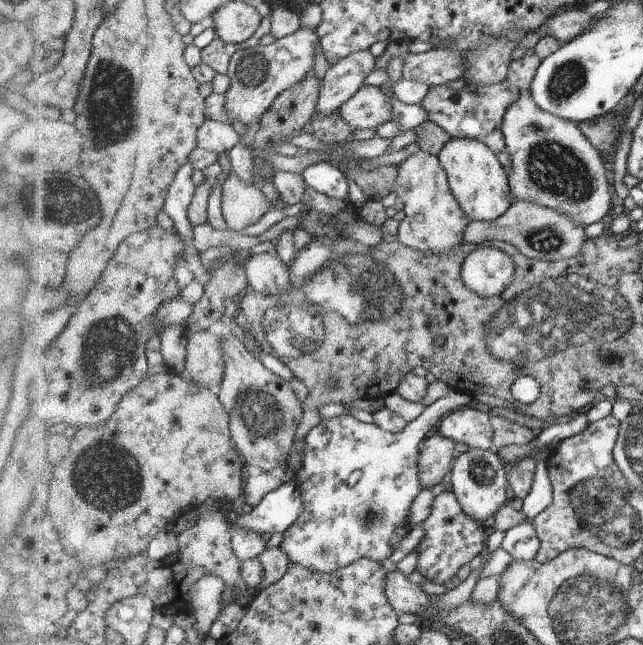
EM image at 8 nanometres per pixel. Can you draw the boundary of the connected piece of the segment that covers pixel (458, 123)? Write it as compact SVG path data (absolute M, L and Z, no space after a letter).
M462 79L428 88L426 98L420 106L428 112L428 120L435 122L450 134L451 138L474 138L489 145L493 152L505 150L502 132L502 120L509 106L512 106L521 95L518 87L510 86L507 81L490 86L474 86Z

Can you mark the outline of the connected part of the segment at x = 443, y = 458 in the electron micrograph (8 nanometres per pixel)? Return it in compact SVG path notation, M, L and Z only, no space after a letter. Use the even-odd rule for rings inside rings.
M438 429L428 434L421 443L420 477L422 490L442 484L444 476L450 472L454 458L454 446L450 438L444 438Z

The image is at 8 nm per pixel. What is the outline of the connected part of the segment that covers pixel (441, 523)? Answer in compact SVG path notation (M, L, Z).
M443 491L432 502L432 512L422 522L424 538L420 540L416 550L418 561L416 571L426 580L440 585L452 585L450 578L460 570L462 564L470 562L476 554L484 548L484 530L478 526L478 522L470 522L470 516L464 512L454 493Z

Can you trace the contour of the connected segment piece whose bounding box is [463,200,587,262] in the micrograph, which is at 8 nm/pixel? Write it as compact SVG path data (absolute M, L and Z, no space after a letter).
M519 200L513 202L504 215L492 222L471 221L465 231L463 242L482 245L482 242L491 240L497 245L514 247L516 251L529 259L562 262L580 252L582 244L587 240L584 228L585 226L576 226L566 214L560 214L552 208L538 206L532 202Z

